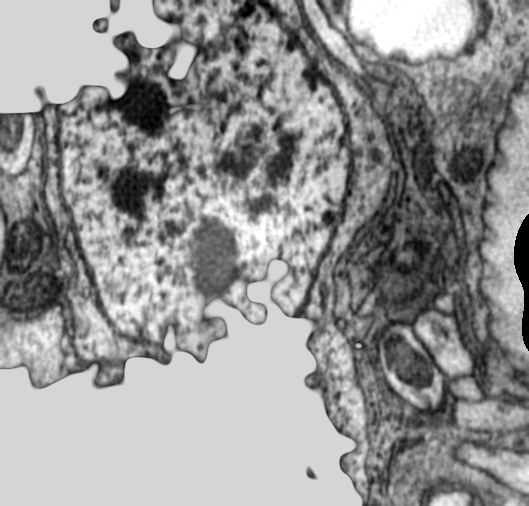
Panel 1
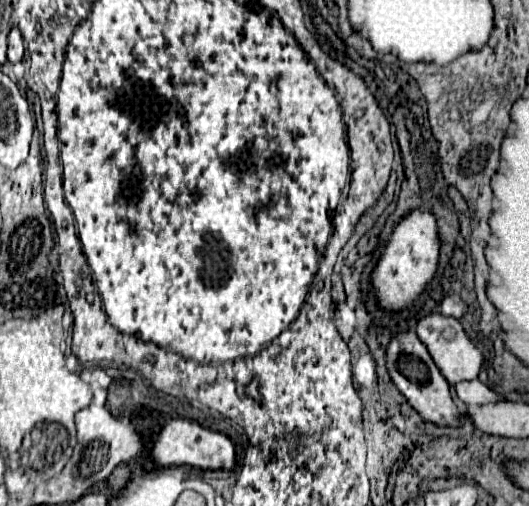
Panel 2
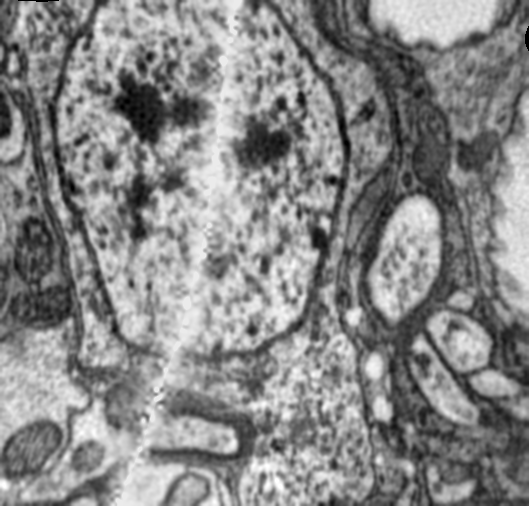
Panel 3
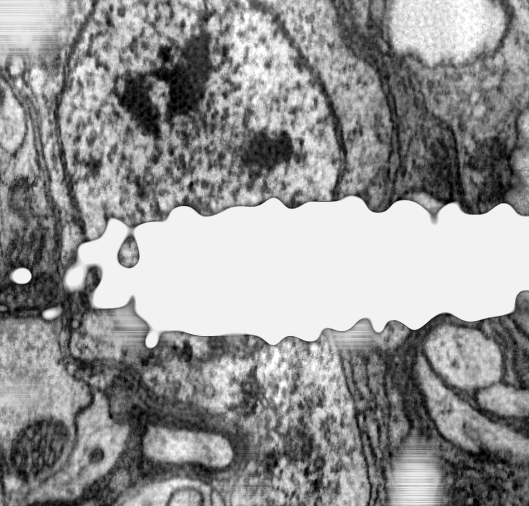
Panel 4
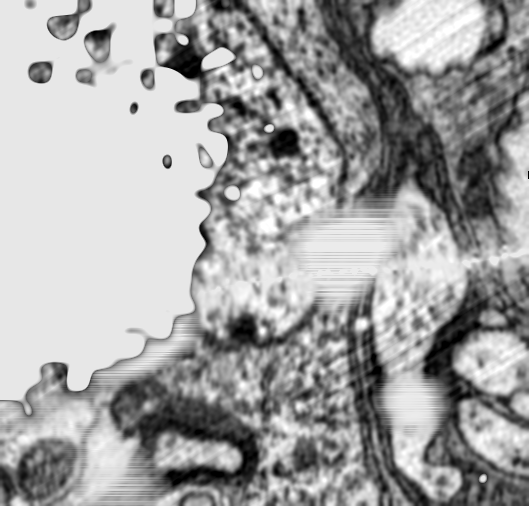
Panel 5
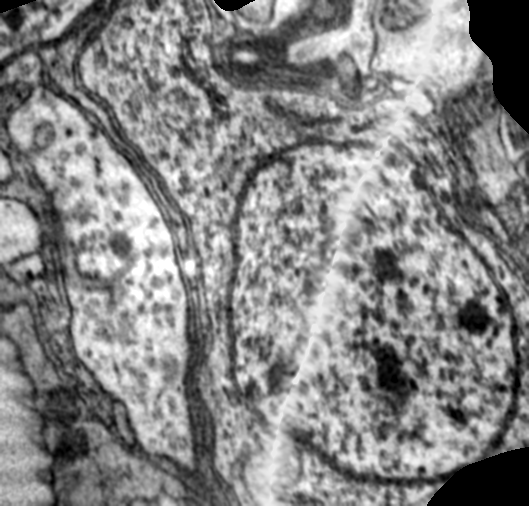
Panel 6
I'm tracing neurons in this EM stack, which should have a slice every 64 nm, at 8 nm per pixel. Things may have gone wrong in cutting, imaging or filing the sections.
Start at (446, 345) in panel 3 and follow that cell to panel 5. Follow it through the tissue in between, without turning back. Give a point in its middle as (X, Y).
(499, 363)

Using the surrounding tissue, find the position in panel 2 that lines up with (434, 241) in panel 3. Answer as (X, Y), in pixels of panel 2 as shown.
(436, 247)

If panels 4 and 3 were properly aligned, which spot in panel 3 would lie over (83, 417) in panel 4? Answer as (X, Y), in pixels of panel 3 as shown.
(78, 420)

